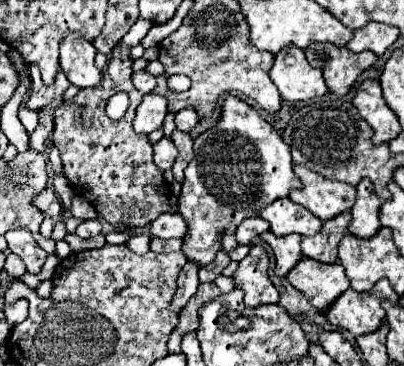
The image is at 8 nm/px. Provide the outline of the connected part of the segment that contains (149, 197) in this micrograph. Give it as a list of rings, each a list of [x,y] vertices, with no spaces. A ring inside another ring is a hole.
[[[114,47],[102,71],[100,87],[80,89],[72,101],[62,101],[54,111],[56,127],[52,133],[52,143],[60,151],[64,173],[74,193],[88,199],[98,211],[98,217],[118,227],[118,231],[146,227],[162,213],[178,213],[178,207],[170,205],[170,189],[164,181],[164,173],[156,169],[152,161],[148,135],[140,135],[132,129],[136,107],[142,101],[142,93],[132,85],[132,63],[130,49]],[[118,91],[128,91],[130,107],[122,119],[112,121],[104,107]]]

